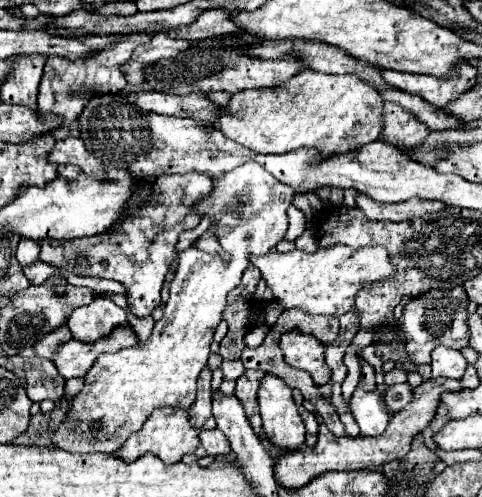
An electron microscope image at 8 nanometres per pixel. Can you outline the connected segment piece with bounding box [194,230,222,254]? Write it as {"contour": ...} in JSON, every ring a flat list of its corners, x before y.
{"contour":[[208,230,206,234,202,234,202,236,196,240,194,246,198,246,200,250,204,250,204,252,208,252,208,254,220,254,220,252,222,252,222,250,220,250,220,244,218,244,218,240,216,240,216,236,214,236,212,230]]}

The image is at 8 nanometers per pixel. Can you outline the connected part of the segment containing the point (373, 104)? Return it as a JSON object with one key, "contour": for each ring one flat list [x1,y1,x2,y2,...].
{"contour":[[304,70,276,90,264,88,234,94,226,106,226,114,218,120,218,128,226,138,242,142,254,152,288,152,302,146,318,148,320,156,316,162,320,162,324,156,354,152,378,140,382,104,384,100,374,86,356,76,330,76]]}

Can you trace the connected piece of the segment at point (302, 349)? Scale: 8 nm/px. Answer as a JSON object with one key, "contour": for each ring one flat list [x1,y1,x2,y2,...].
{"contour":[[300,330,286,332,280,338,280,350,286,364,308,372,314,384,320,386,330,380,330,368,324,362,324,346,314,336,302,334]]}

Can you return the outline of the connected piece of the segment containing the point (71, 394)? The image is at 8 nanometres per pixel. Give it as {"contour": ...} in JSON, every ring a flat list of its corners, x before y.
{"contour":[[72,378,70,380,66,380,65,382,65,391,68,391,68,403,69,403,69,410,72,405,72,400,79,393,82,389,84,384,84,378]]}

